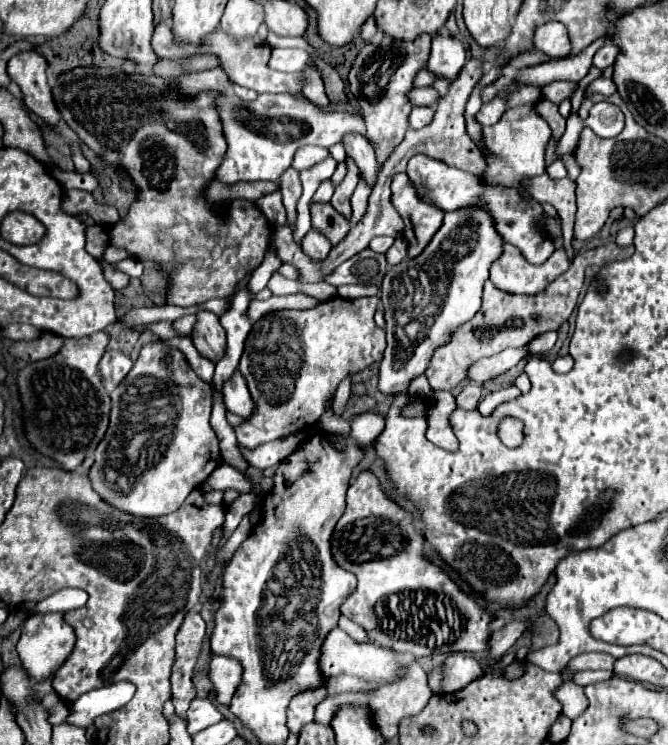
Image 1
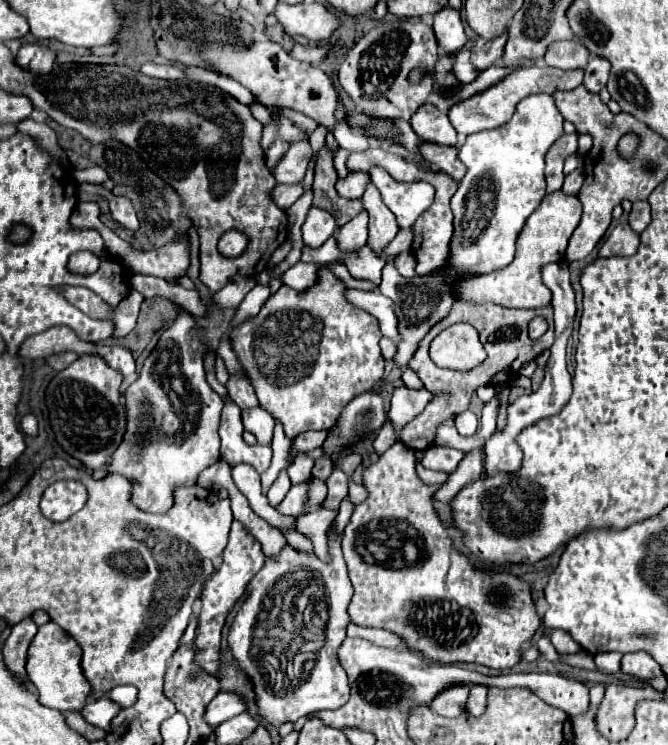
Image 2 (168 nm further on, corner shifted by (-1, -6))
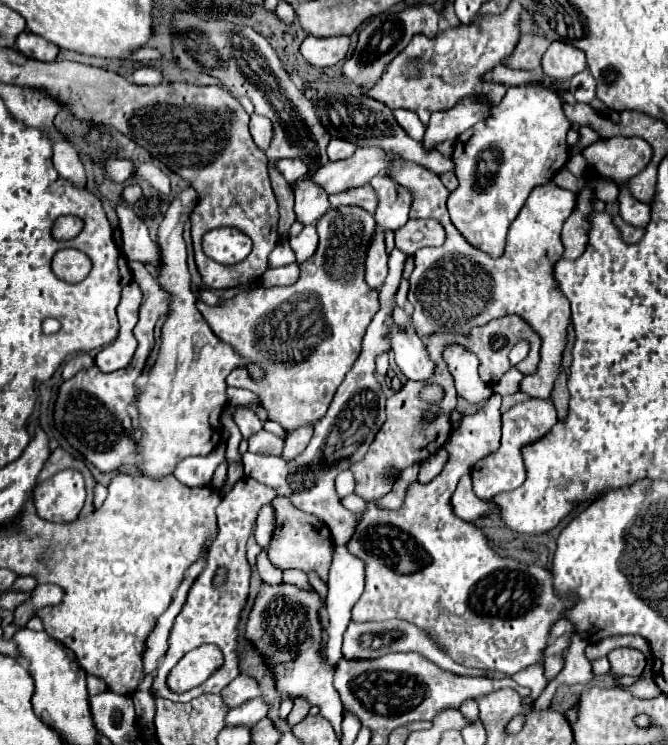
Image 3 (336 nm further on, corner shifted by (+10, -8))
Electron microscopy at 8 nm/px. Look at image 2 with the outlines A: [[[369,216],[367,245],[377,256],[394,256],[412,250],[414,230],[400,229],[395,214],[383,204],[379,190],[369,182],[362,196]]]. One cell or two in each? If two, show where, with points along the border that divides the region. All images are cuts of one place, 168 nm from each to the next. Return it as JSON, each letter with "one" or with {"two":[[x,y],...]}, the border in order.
{"A":{"two":[[400,230],[384,248],[384,255]]}}

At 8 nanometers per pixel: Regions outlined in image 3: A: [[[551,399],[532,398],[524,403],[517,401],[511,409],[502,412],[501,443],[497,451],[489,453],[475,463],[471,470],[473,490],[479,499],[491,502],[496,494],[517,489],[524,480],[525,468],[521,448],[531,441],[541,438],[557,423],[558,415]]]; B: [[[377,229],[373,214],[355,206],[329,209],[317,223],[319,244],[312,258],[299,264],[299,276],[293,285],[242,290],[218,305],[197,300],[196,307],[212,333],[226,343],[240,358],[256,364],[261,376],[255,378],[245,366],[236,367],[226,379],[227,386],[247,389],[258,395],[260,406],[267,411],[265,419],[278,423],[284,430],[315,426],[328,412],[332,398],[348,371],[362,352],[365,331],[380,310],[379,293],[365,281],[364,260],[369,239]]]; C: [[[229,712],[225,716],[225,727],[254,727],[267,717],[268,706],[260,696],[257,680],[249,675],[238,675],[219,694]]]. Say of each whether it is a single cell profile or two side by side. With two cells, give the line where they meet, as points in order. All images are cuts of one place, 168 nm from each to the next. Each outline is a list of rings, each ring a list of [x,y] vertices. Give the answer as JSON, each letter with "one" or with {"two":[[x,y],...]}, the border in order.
{"A":"one","B":"one","C":{"two":[[259,696],[256,695],[246,702],[229,709]]}}

